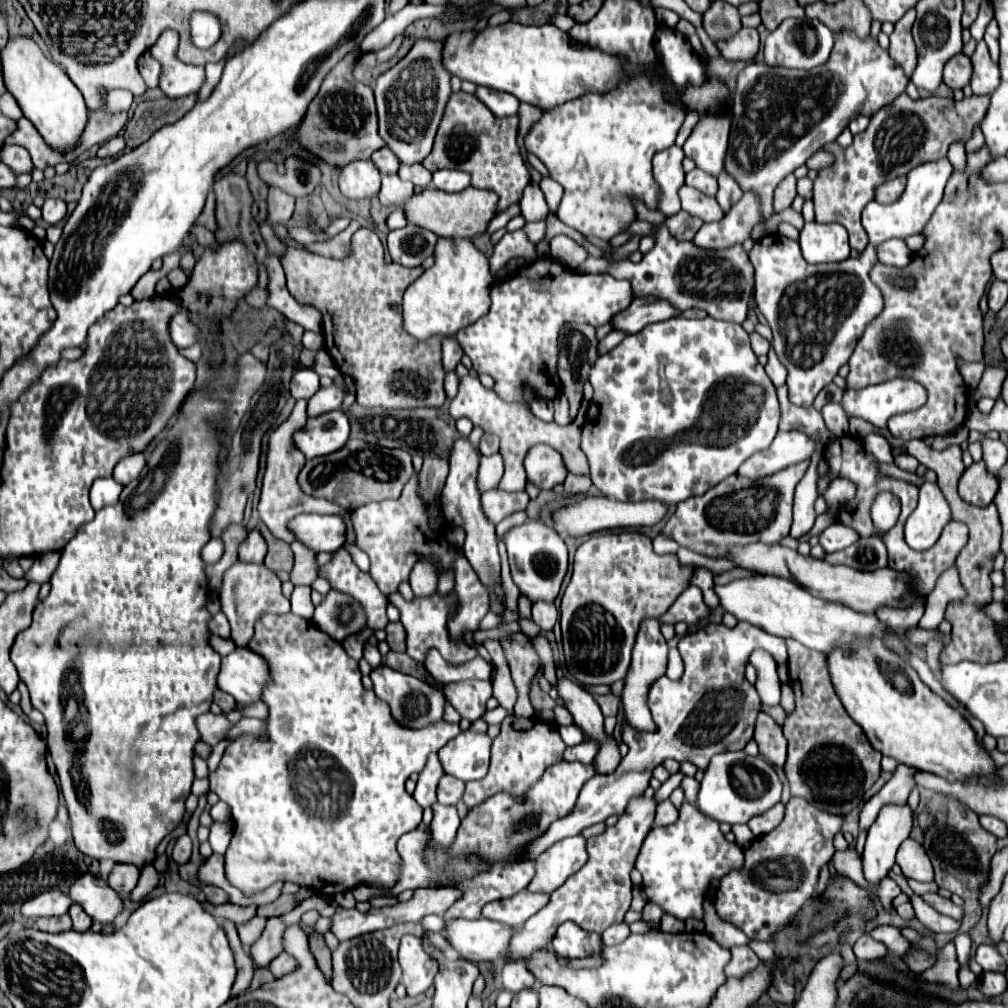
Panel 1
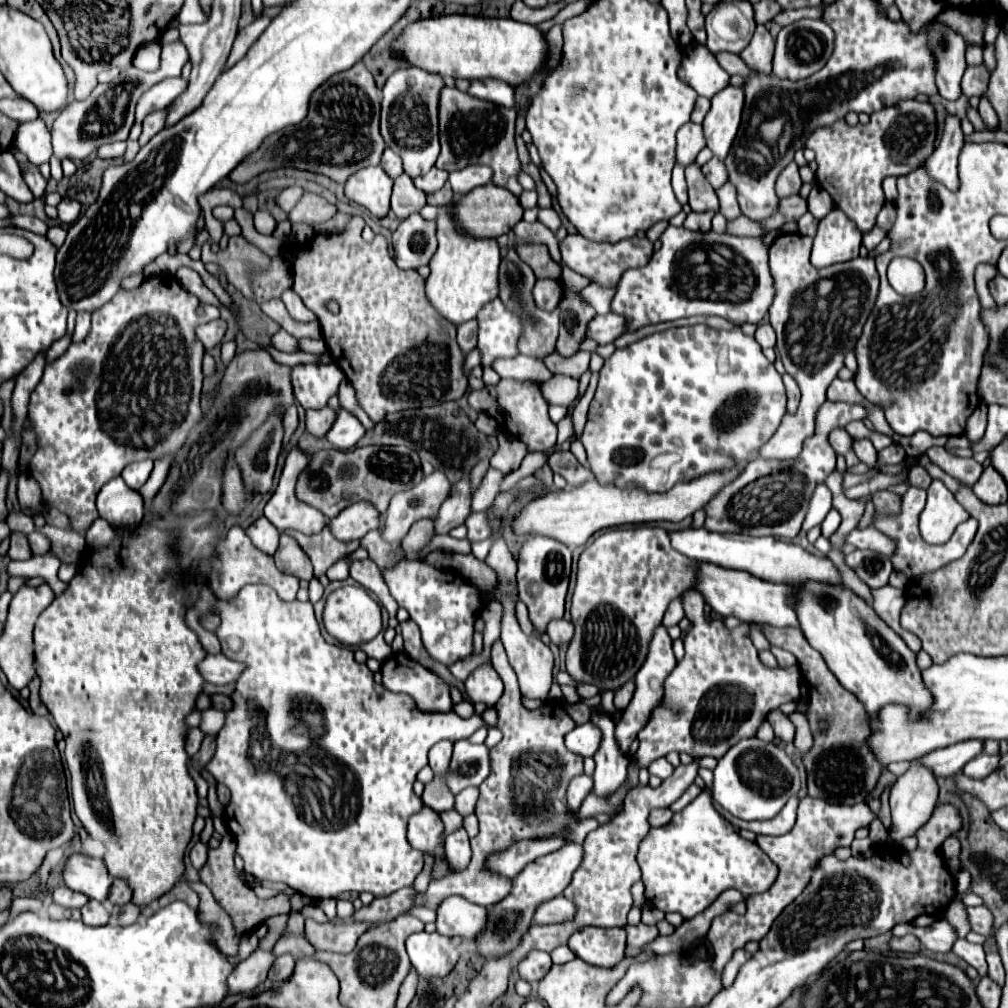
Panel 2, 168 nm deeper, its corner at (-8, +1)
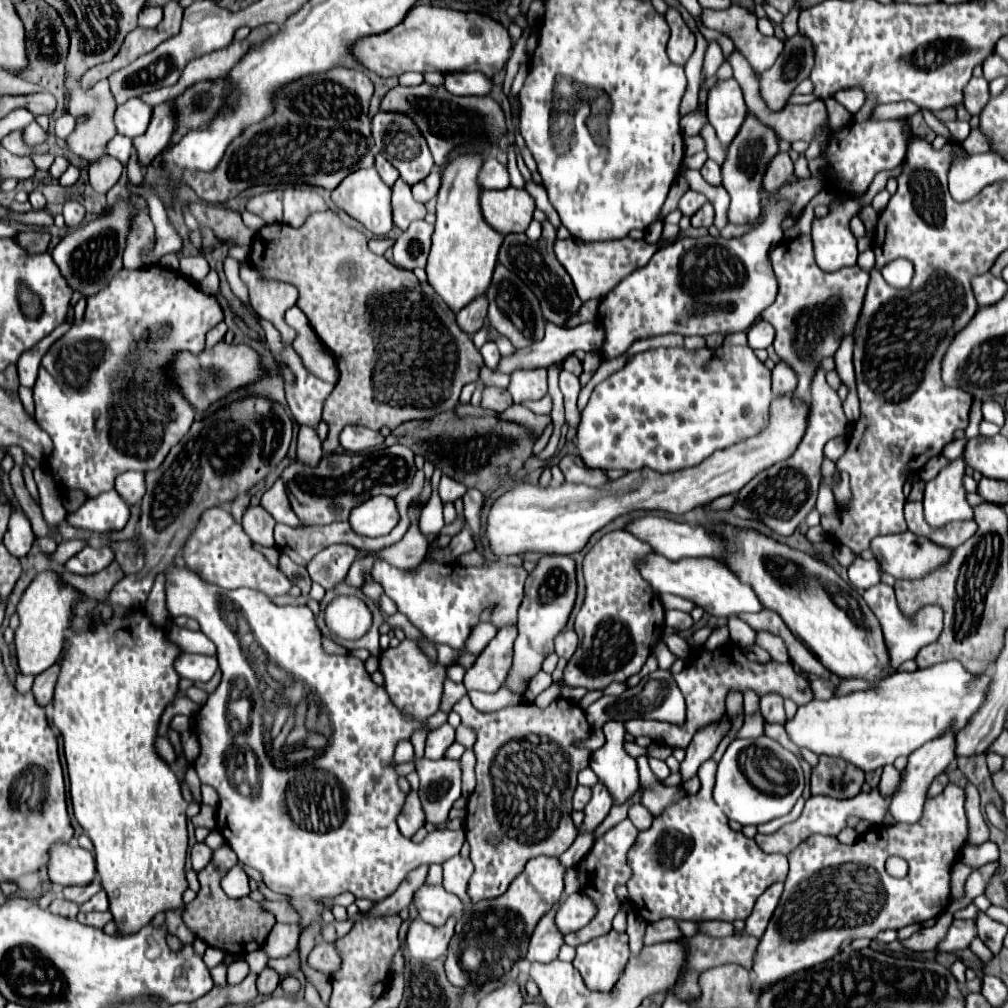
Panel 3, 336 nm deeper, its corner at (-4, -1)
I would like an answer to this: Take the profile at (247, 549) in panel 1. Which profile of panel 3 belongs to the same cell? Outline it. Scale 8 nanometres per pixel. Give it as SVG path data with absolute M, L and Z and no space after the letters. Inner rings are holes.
M249 507L243 515L243 531L251 537L253 543L259 543L263 547L273 547L273 527L275 527L275 519L261 507Z

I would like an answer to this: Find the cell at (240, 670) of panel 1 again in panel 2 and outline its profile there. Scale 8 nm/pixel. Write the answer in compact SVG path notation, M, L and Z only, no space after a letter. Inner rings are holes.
M219 653L219 655L207 655L201 661L199 671L207 683L227 685L227 683L237 683L237 677L245 671L245 665L227 659L225 655Z

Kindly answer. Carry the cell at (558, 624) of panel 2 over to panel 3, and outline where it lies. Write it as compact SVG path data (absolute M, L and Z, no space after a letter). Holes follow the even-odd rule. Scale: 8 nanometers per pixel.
M561 631L557 637L555 637L555 653L563 659L571 659L573 653L577 649L577 635L575 631Z

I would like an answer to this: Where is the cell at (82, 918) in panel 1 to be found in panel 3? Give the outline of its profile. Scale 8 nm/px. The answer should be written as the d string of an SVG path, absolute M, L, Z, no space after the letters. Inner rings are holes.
M105 911L105 913L79 913L79 921L83 925L91 925L91 927L97 927L97 929L103 929L105 923L111 921L111 913Z

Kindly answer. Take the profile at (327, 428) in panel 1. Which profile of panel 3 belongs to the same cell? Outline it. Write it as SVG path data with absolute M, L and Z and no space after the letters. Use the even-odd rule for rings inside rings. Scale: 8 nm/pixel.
M357 425L345 427L341 431L339 439L341 439L341 447L345 451L351 451L351 453L365 451L365 449L381 445L385 441L385 437L379 431L373 431L373 429L367 429L367 427L357 427Z

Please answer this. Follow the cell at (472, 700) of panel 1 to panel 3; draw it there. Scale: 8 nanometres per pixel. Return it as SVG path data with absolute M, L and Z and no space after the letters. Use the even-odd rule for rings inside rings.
M503 627L483 649L475 665L465 673L463 685L467 691L485 691L495 693L507 679L511 657L513 657L513 641L517 637L515 627Z

